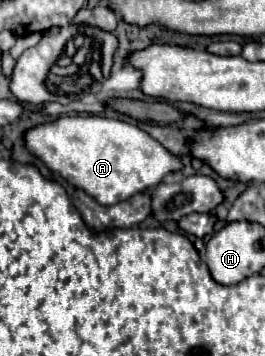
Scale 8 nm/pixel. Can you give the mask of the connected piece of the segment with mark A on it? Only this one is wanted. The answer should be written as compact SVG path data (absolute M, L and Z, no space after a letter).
M60 116L24 132L24 144L48 170L60 174L72 186L86 190L104 206L118 204L138 192L146 192L162 178L182 168L180 158L134 124L106 116Z

